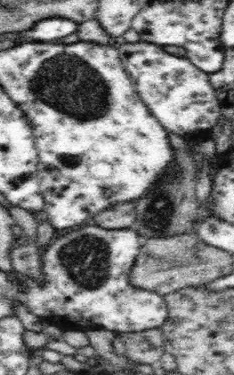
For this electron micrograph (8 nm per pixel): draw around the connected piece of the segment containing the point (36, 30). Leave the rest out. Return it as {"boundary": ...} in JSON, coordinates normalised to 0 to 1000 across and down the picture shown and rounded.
{"boundary":[[[209,45],[162,53],[124,80],[73,91],[73,107],[124,112],[248,112],[274,96],[312,91],[333,77],[333,64],[291,48]]]}

